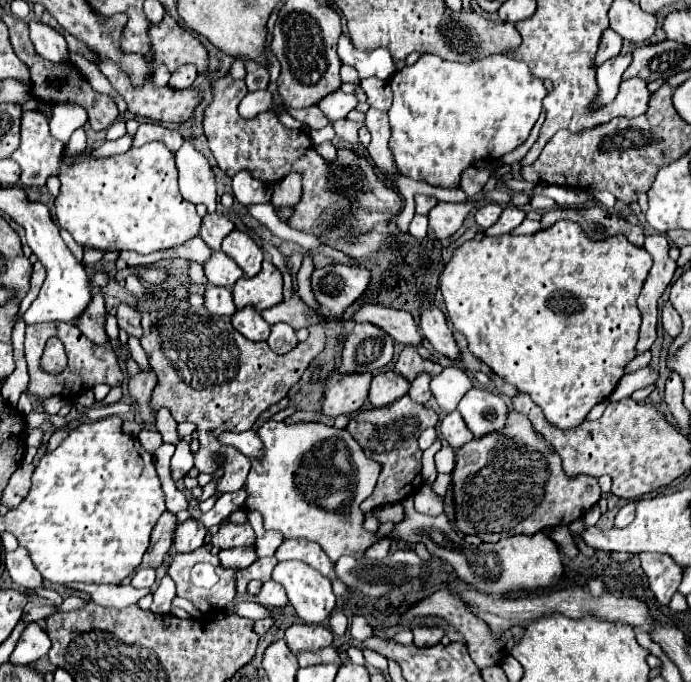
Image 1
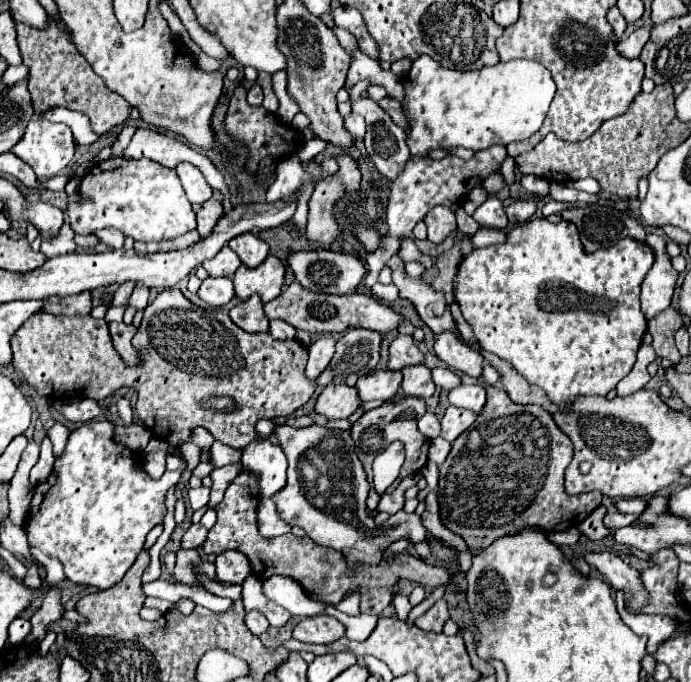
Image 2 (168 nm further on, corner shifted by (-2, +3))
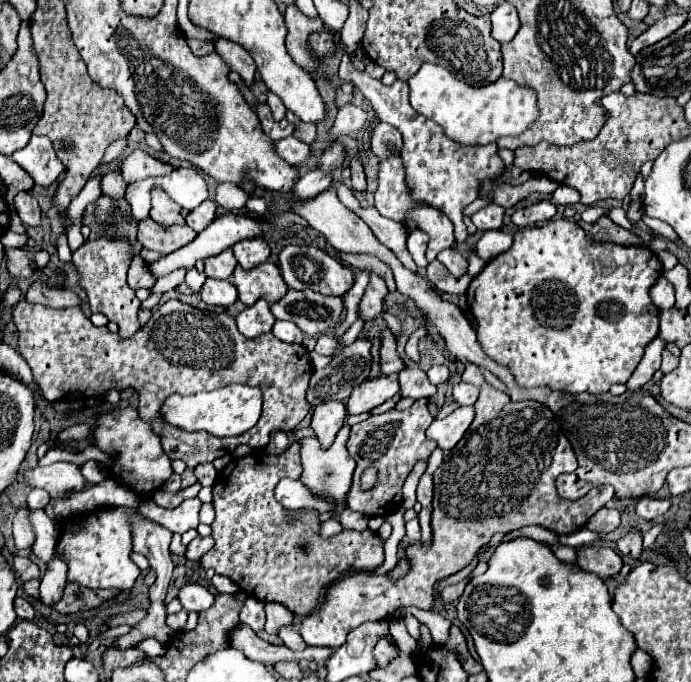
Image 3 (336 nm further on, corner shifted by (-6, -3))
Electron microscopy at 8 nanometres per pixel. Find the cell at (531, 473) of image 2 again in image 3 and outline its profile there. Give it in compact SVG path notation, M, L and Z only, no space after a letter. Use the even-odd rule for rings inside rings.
M467 362L465 370L461 374L463 382L475 384L479 388L479 400L475 402L475 420L469 426L467 434L461 438L459 446L447 450L443 454L443 464L437 468L433 474L435 482L435 496L433 496L433 516L431 516L431 526L433 526L433 544L411 544L407 548L407 560L411 562L411 572L401 578L401 580L389 580L387 574L351 574L347 578L341 578L333 586L327 588L327 598L315 610L315 614L309 614L301 622L301 638L305 640L307 646L329 646L329 648L339 648L345 642L345 636L361 626L367 620L383 620L387 618L395 608L399 606L417 606L423 610L429 610L435 600L435 584L437 580L443 580L465 566L471 564L471 560L477 556L479 548L487 544L497 532L509 532L515 528L539 524L557 536L561 534L571 534L581 530L587 520L601 510L611 498L613 490L611 486L599 486L589 490L587 496L581 500L563 500L557 494L555 480L561 474L567 474L569 470L577 468L577 458L575 452L565 438L565 434L559 428L559 422L555 414L533 400L525 402L511 402L511 398L505 392L495 390L491 384L481 374L481 368Z

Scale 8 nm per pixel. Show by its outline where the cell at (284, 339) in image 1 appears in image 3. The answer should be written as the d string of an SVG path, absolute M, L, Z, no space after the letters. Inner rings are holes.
M275 322L275 326L273 326L273 334L279 338L279 340L283 340L283 342L301 342L303 340L303 334L301 334L301 330L293 324L293 322Z

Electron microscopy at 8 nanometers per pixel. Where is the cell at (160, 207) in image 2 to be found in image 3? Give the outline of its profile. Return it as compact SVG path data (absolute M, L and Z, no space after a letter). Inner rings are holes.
M155 186L151 188L151 212L149 218L153 218L153 222L161 224L163 228L171 228L171 226L185 226L185 218L181 214L183 208L179 208L179 204L175 200L169 198L169 194Z

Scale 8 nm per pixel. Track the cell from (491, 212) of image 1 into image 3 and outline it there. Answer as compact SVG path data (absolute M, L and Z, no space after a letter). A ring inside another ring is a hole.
M489 204L483 210L475 212L471 216L471 220L473 220L473 224L477 226L479 232L485 232L485 230L499 230L499 228L503 228L503 216L505 216L505 208L503 206Z

